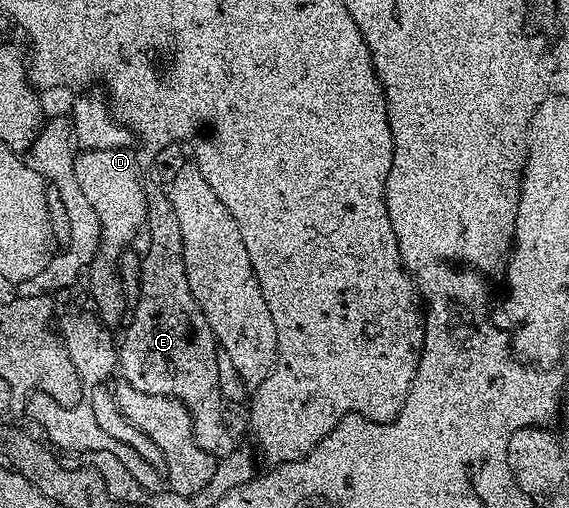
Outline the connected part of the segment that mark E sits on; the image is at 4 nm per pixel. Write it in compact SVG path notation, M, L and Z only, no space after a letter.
M154 181L151 188L151 242L152 251L148 255L148 260L144 263L143 274L143 294L137 300L136 305L133 308L132 323L129 328L124 332L124 340L122 341L123 355L121 360L124 364L124 375L126 380L131 386L139 391L145 391L149 396L167 396L167 394L180 394L180 398L184 398L184 402L188 402L187 414L192 421L193 440L197 445L202 445L206 448L206 452L218 452L219 454L226 454L230 452L230 447L226 441L226 434L224 434L224 426L222 423L222 415L216 411L216 401L222 397L222 390L220 390L220 366L216 363L216 356L218 357L218 345L215 336L212 334L210 324L207 323L206 316L203 315L202 308L196 302L194 296L191 294L190 284L187 283L186 268L183 264L183 248L182 248L182 236L178 228L178 216L174 216L174 208L170 204L168 199L168 191L159 181Z

